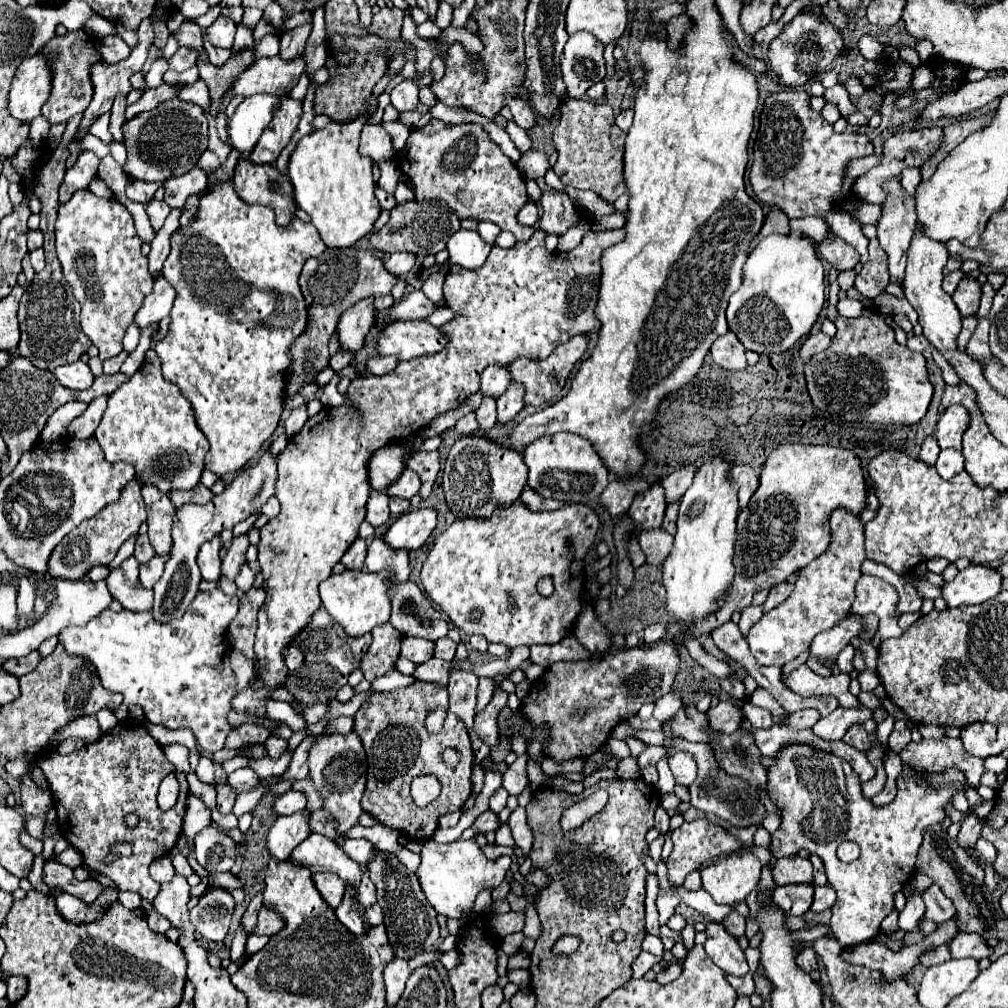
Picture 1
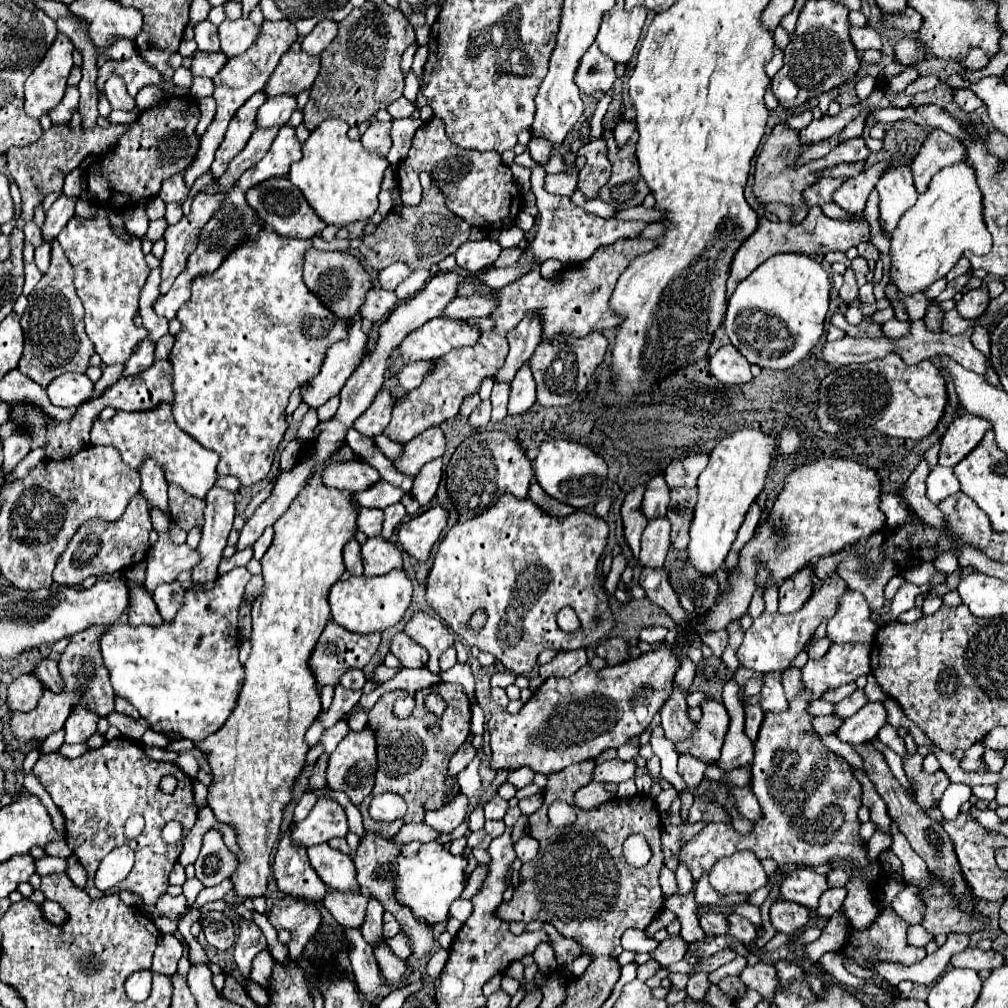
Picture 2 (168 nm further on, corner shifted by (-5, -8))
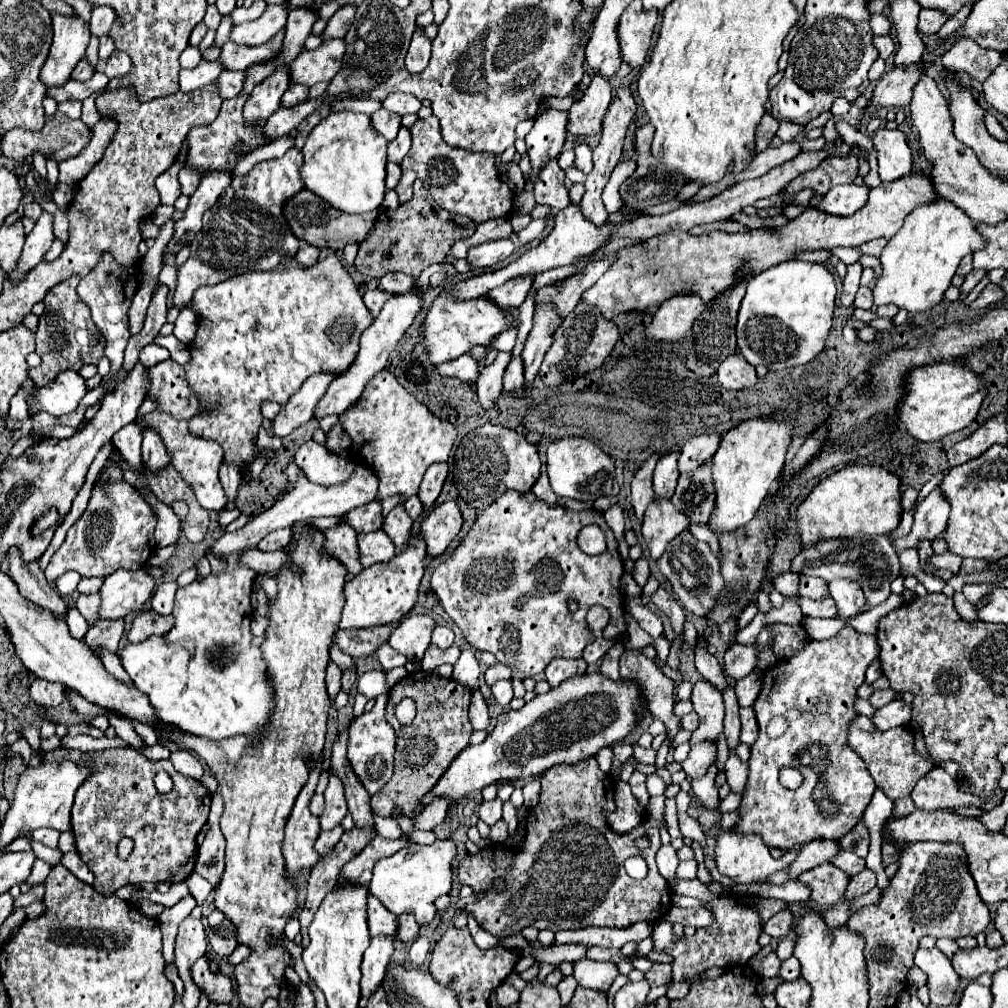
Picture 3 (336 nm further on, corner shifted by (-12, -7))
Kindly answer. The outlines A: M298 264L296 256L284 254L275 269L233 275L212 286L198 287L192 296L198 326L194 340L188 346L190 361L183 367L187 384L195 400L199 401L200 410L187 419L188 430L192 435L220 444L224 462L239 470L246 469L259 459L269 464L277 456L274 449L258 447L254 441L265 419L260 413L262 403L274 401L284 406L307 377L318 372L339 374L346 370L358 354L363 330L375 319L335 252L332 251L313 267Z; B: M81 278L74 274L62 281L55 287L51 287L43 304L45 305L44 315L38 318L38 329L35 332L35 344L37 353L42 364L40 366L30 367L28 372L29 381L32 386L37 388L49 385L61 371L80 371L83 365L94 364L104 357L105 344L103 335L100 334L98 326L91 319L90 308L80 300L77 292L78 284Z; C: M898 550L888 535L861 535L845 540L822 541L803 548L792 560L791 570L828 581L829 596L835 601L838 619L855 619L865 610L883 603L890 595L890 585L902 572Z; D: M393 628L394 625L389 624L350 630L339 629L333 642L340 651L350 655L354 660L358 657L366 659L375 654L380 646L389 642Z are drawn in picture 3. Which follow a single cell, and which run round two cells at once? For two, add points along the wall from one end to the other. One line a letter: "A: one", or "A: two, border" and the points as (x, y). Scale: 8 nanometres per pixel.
A: one
B: one
C: two, border (828, 581), (838, 578), (855, 580), (861, 586), (865, 596), (865, 609)
D: one

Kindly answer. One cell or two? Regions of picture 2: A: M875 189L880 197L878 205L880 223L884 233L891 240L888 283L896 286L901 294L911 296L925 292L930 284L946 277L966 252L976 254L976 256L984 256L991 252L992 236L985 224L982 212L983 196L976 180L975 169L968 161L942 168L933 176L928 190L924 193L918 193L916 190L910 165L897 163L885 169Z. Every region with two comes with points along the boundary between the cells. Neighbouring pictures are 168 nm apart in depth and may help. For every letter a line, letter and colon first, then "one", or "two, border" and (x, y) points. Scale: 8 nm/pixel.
A: two, border (919, 193), (914, 202), (902, 214), (889, 237)

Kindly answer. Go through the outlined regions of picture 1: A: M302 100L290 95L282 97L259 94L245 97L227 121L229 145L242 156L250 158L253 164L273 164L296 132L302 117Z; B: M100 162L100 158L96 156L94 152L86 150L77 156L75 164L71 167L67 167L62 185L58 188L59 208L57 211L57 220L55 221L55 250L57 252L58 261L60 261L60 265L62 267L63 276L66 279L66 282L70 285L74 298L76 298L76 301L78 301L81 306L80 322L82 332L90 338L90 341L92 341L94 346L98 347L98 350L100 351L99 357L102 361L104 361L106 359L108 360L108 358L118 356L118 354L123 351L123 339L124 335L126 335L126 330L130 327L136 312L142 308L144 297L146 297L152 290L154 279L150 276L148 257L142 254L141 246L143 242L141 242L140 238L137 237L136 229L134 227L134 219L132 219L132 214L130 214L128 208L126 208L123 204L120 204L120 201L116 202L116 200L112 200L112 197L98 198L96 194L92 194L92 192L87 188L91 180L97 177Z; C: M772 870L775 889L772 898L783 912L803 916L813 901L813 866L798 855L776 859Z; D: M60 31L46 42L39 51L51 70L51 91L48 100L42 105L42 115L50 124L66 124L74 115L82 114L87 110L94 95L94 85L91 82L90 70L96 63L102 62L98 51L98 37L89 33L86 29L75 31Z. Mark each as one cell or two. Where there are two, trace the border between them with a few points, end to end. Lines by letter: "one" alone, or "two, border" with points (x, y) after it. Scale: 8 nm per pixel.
A: two, border (280, 97), (272, 112), (272, 116), (261, 131), (250, 157)
B: two, border (86, 188), (78, 189), (64, 203), (59, 204)
C: two, border (812, 883), (793, 883), (775, 885)
D: one

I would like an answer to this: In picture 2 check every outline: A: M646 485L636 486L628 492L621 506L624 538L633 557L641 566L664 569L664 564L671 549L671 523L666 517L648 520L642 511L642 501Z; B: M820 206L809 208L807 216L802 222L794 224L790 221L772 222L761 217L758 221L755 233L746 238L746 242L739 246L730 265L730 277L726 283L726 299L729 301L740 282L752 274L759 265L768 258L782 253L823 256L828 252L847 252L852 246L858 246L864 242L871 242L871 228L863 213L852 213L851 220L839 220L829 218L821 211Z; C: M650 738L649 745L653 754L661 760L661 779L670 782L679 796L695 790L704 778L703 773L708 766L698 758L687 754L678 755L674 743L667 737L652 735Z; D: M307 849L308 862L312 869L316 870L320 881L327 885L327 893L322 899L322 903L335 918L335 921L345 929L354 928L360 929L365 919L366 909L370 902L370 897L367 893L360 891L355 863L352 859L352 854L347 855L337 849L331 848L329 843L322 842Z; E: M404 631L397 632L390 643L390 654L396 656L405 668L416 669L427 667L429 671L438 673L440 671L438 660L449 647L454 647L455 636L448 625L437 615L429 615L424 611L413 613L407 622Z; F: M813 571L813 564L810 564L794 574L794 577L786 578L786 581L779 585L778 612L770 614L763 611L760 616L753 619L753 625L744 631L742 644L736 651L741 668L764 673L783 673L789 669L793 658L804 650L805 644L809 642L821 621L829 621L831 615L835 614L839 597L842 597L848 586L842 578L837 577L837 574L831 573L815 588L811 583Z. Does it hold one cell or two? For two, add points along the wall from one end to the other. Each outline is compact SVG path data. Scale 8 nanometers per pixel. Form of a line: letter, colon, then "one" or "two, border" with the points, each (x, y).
A: two, border (648, 520), (640, 535), (637, 559)
B: one
C: two, border (679, 755), (677, 758), (677, 772), (684, 783), (691, 789)
D: two, border (328, 889), (337, 889), (341, 892), (359, 892)
E: two, border (404, 630), (426, 650), (428, 654), (426, 666)
F: two, border (815, 588), (798, 609), (787, 613), (778, 612)

